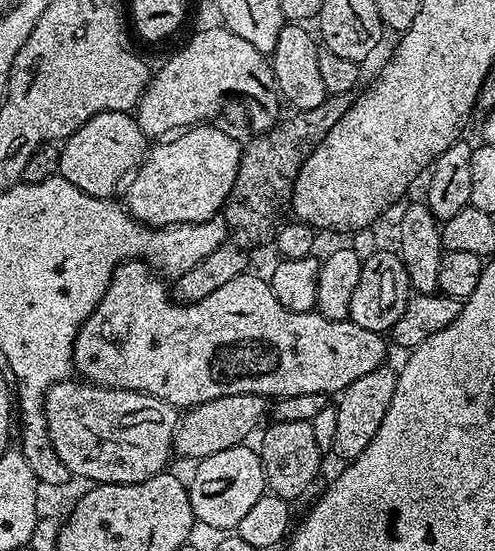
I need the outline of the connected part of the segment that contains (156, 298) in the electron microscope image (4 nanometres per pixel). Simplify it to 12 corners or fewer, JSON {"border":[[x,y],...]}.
{"border":[[116,267],[74,372],[186,411],[338,395],[384,334],[244,271],[176,303]]}

